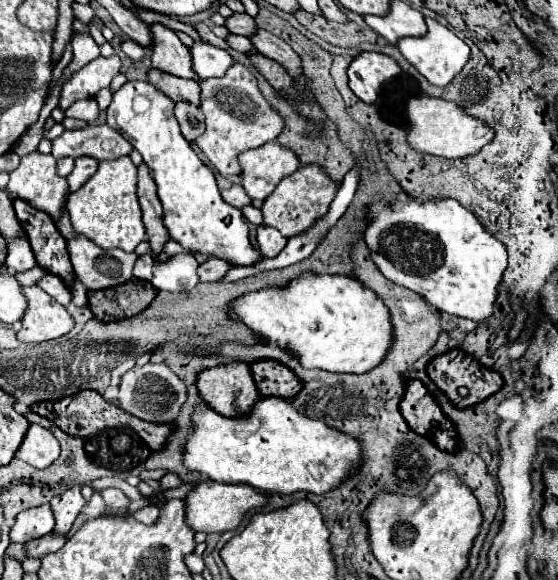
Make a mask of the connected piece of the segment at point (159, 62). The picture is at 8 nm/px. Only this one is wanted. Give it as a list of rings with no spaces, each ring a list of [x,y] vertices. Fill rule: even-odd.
[[[149,24],[149,34],[151,34],[151,38],[153,38],[151,48],[149,48],[153,68],[159,68],[159,70],[163,70],[163,72],[167,72],[167,74],[173,74],[173,76],[195,78],[195,80],[199,80],[199,78],[195,76],[195,72],[191,72],[191,62],[189,62],[187,46],[183,46],[183,44],[179,42],[179,38],[175,36],[173,30],[169,30],[169,28],[161,26],[161,24]]]

